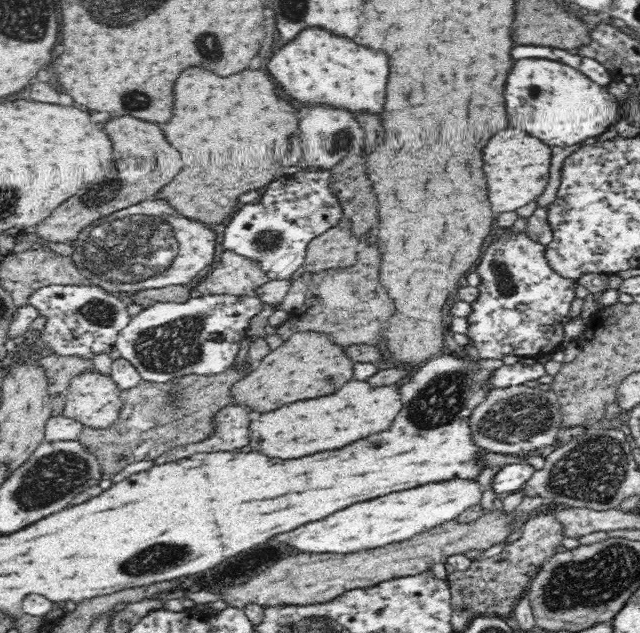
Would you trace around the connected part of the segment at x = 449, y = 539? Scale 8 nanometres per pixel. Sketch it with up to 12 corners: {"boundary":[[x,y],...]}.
{"boundary":[[571,506],[491,509],[351,554],[299,553],[220,587],[227,606],[313,606],[503,544]]}

